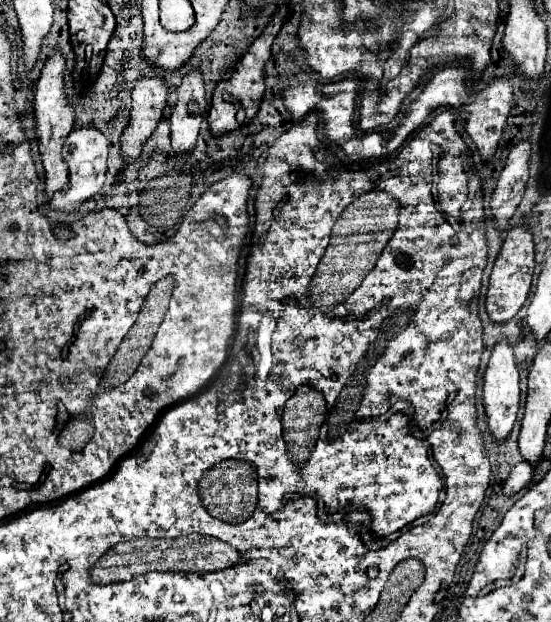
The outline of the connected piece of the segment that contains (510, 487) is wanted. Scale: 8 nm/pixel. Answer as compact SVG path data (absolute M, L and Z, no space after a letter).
M520 461L518 465L514 465L508 479L504 481L502 491L504 491L504 495L514 495L522 487L526 487L530 481L532 481L532 467L530 467L528 461Z

